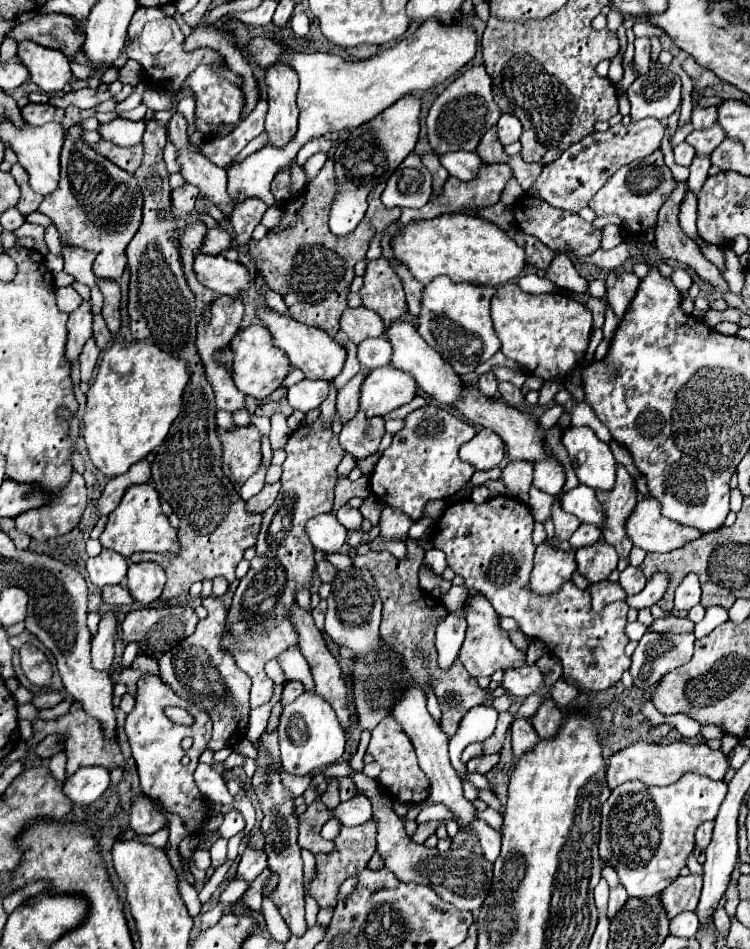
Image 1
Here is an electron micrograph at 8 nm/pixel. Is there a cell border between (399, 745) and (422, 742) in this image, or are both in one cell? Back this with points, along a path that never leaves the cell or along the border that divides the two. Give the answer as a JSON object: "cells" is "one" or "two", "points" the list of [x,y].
{"cells":"two","points":[[391,716],[401,725],[406,737],[409,737],[413,743],[419,766],[430,782],[429,797]]}

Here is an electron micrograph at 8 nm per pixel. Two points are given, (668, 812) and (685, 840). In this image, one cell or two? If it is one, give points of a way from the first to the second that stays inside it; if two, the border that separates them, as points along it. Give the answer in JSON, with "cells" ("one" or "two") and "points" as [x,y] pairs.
{"cells":"one","points":[[673,827]]}

